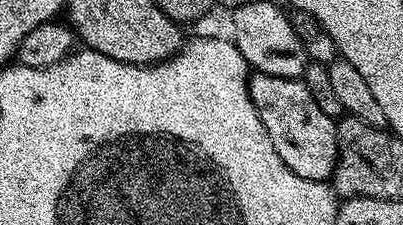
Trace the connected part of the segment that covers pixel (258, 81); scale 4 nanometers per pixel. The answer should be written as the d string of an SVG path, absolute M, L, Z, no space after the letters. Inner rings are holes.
M254 71L248 81L249 97L263 122L271 142L275 142L275 154L299 178L328 181L336 169L338 142L336 119L323 113L312 98L304 79L279 78Z

